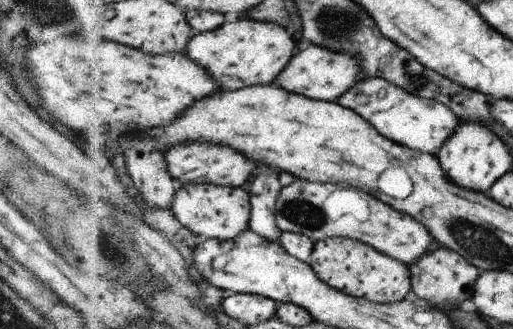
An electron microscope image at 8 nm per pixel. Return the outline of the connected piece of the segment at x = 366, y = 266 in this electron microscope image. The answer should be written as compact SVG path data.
M333 237L320 241L310 263L318 276L330 286L349 293L350 296L365 298L375 303L400 302L412 288L409 265L354 239Z

